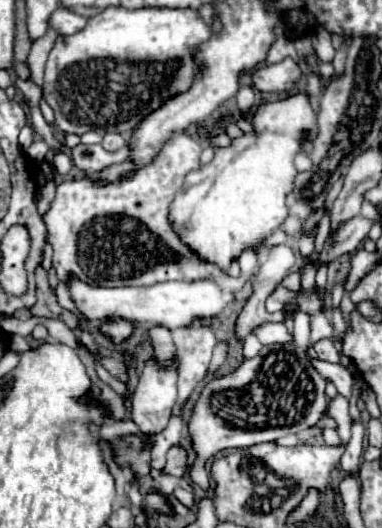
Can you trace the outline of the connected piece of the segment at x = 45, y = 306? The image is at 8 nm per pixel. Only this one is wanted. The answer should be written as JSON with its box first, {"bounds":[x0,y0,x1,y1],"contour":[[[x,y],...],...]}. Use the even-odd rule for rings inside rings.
{"bounds":[31,266,79,328],"contour":[[[43,266],[35,268],[35,280],[37,280],[37,302],[31,306],[31,314],[33,316],[43,316],[43,318],[59,318],[67,326],[77,328],[79,320],[75,318],[75,314],[71,314],[69,310],[63,310],[57,304],[57,296],[47,282],[47,272],[45,272]]]}

